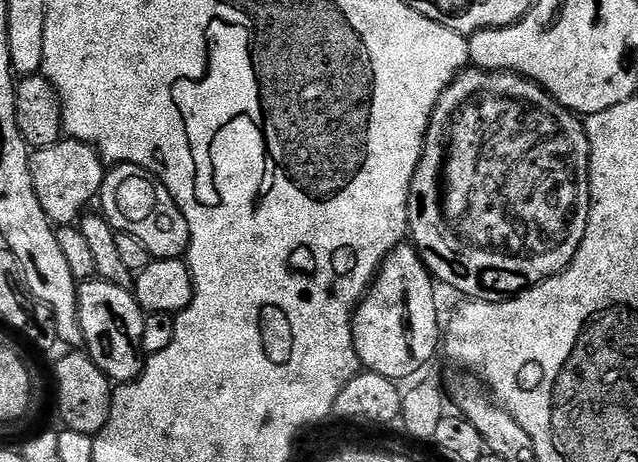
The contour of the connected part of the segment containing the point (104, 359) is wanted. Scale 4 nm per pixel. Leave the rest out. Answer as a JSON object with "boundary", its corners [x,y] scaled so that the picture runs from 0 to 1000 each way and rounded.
{"boundary":[[[136,604],[132,606],[121,623],[121,658],[124,660],[124,703],[130,703],[130,738],[133,740],[132,758],[139,771],[139,779],[146,784],[154,799],[157,799],[163,812],[171,818],[171,827],[179,833],[188,833],[191,829],[208,829],[224,807],[227,797],[229,764],[224,755],[224,703],[227,701],[229,675],[215,656],[213,636],[201,621],[188,621],[187,617],[174,617],[174,608],[166,604]]]}

